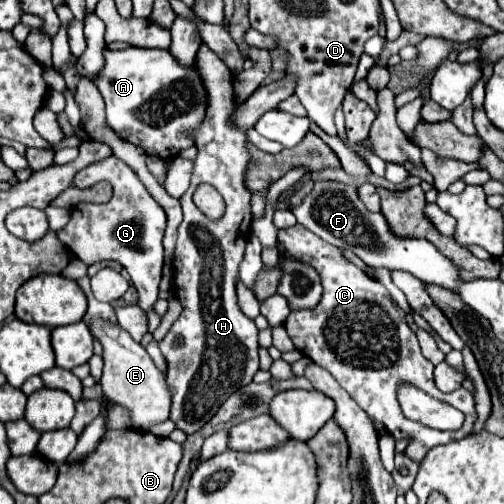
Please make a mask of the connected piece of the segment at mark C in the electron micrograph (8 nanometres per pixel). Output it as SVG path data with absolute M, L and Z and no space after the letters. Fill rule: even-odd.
M301 225L279 231L277 241L283 247L283 259L297 259L313 265L323 283L323 297L319 305L309 311L293 311L285 321L289 337L303 356L327 369L355 399L355 403L373 421L383 423L395 439L409 439L405 453L417 463L425 459L431 447L459 441L473 433L473 425L477 421L473 395L463 387L443 395L435 387L433 363L421 355L417 337L405 321L405 313L397 307L379 281L371 279L367 273L347 261L337 247L329 247L329 243L317 239L317 235L305 231ZM401 383L409 383L435 399L451 403L465 413L465 425L459 431L437 431L405 419L397 403L397 387L401 387Z

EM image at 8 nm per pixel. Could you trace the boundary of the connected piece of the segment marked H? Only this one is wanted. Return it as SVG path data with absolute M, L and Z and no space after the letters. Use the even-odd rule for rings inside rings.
M205 43L197 51L195 71L201 75L207 91L207 111L201 127L195 131L195 145L199 149L191 187L179 199L183 207L183 223L179 225L173 285L175 295L183 305L181 317L173 323L159 349L167 359L167 377L173 389L173 403L169 419L187 435L199 431L221 407L221 403L237 389L251 383L259 369L255 323L243 315L237 305L235 281L239 277L239 263L243 259L245 243L251 227L251 191L247 189L247 169L253 157L245 145L245 133L235 125L235 91L231 69ZM199 183L213 185L225 199L225 213L221 219L207 219L193 203L193 193ZM175 335L183 335L183 347L175 349Z

